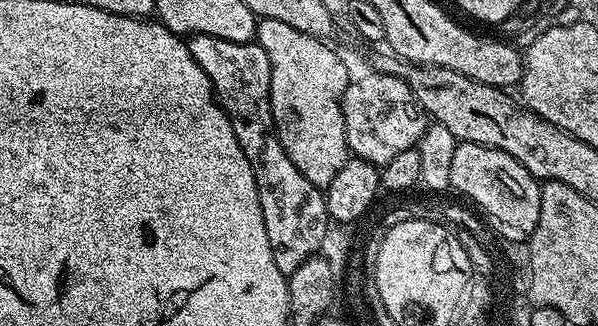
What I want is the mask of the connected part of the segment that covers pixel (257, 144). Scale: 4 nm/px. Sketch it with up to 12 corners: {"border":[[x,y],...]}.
{"border":[[192,36],[289,277],[319,255],[323,189],[274,133],[268,54]]}

